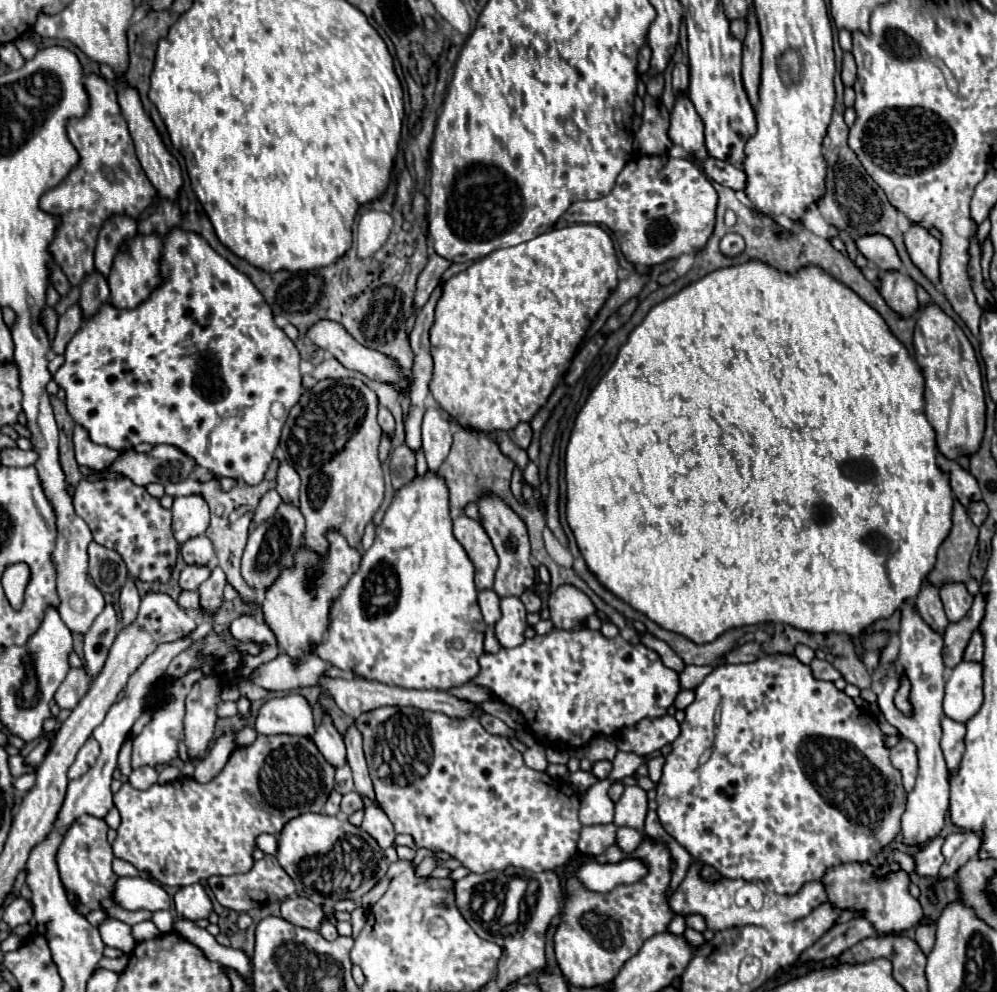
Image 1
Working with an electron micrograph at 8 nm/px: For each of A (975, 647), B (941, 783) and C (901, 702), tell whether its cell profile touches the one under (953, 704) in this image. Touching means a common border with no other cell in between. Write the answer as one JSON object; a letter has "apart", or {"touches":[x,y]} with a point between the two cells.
{"A":{"touches":[972,660]},"B":{"touches":[943,696]},"C":"apart"}

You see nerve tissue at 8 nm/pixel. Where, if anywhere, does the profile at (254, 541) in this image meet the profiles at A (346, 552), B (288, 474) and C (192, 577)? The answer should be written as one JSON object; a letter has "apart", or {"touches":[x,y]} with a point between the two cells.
{"A":{"touches":[283,567]},"B":{"touches":[290,503]},"C":"apart"}

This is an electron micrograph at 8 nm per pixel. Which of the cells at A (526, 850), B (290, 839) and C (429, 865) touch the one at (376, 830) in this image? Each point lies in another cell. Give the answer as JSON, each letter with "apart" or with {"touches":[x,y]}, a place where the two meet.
{"A":{"touches":[387,816]},"B":{"touches":[372,837]},"C":"apart"}

